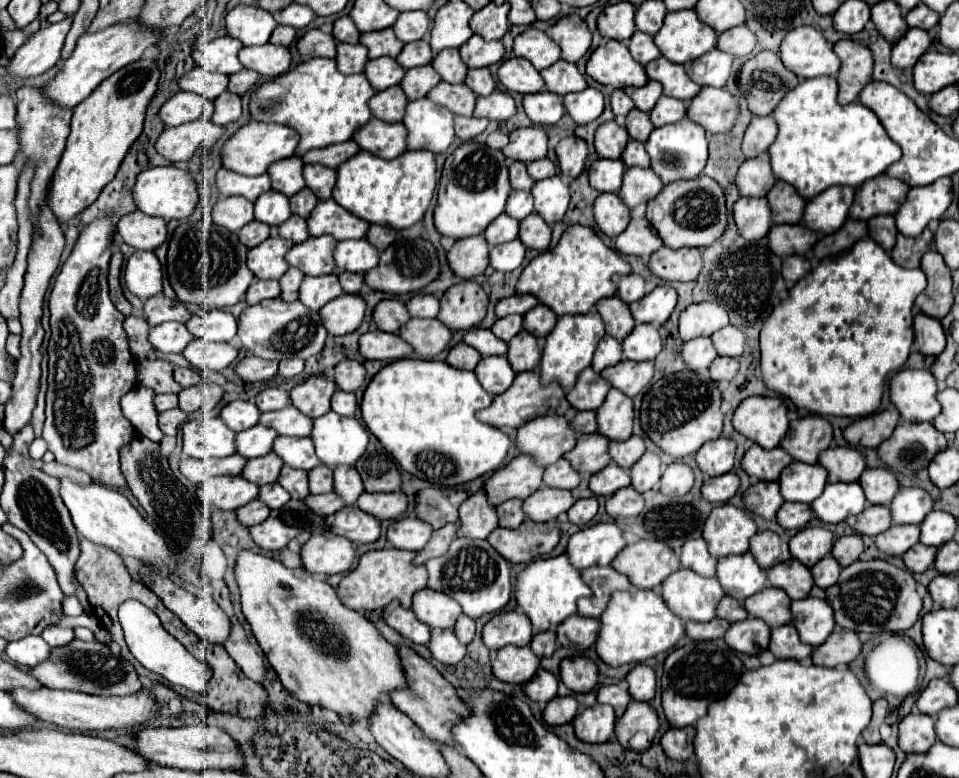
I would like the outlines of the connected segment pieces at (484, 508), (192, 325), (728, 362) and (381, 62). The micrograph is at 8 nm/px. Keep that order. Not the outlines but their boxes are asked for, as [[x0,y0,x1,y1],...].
[[457,490,497,538],[185,310,237,342],[711,356,739,382],[363,56,405,90]]

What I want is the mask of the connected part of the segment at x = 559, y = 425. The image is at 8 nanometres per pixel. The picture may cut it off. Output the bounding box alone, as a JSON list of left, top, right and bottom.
[517,416,577,466]

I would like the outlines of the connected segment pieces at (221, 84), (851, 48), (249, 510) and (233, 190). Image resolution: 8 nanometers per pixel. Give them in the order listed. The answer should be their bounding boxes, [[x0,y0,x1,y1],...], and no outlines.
[[179,66,229,100],[833,40,873,104],[237,498,271,526],[217,168,271,202]]

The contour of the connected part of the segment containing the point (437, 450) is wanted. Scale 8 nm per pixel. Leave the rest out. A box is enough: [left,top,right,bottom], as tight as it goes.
[361,360,511,486]

